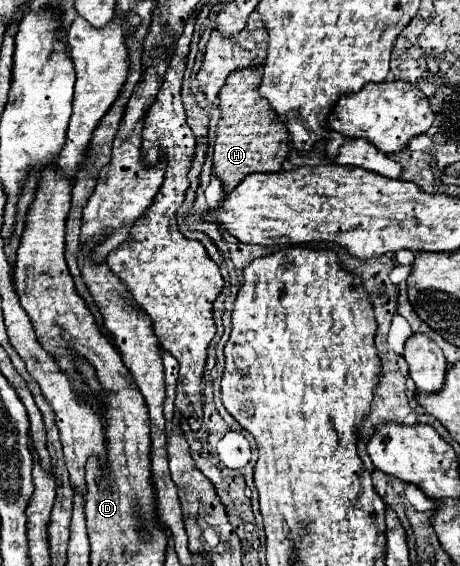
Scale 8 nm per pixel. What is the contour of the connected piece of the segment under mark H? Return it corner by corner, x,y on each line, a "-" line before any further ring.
242,70
228,76
224,90
220,90
218,110
220,120
216,126
216,144
212,158
212,172
222,182
224,192
232,192
242,178
252,172
278,172
290,154
288,132
284,130
278,114
260,98
260,70

